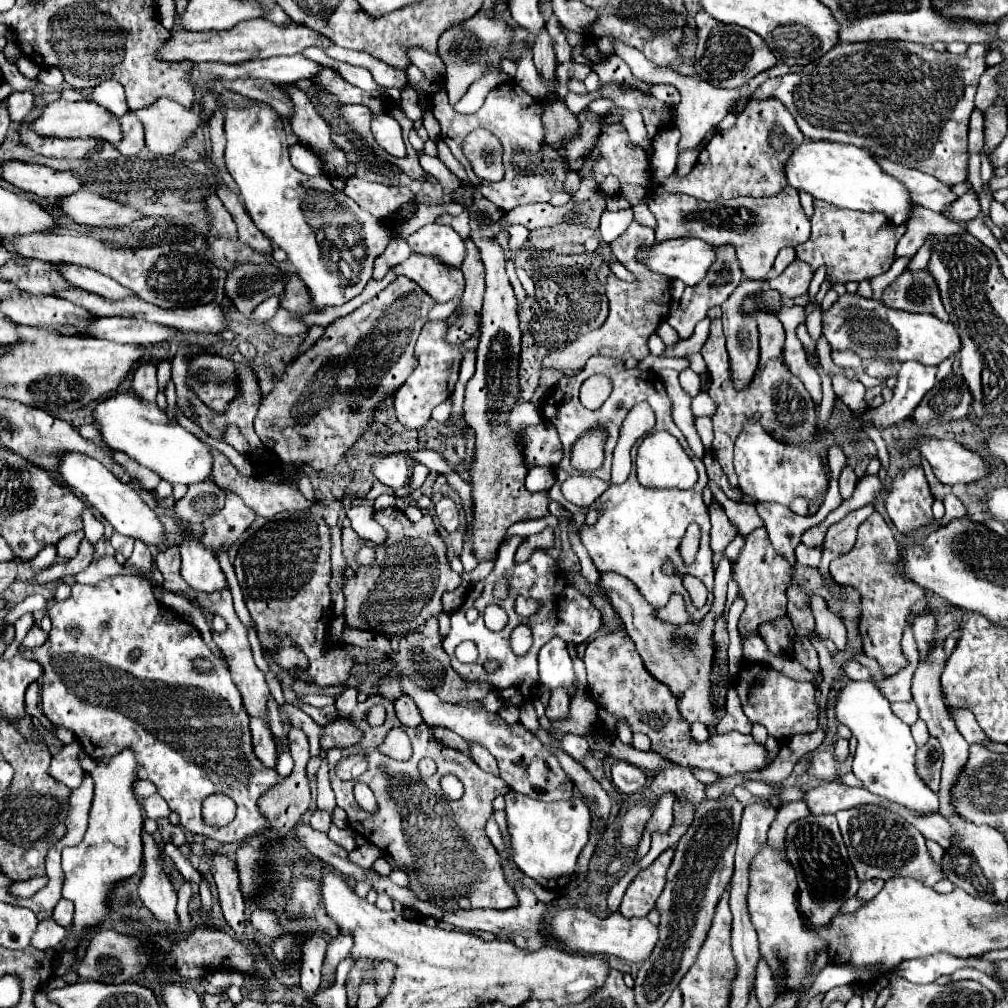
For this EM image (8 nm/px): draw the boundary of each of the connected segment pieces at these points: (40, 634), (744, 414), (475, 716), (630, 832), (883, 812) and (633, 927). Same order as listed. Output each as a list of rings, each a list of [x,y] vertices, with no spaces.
[[[34,623],[34,625],[32,625],[32,629],[30,629],[30,633],[24,637],[22,645],[24,645],[24,647],[28,647],[28,649],[36,649],[36,647],[40,647],[46,639],[48,639],[48,633],[44,633],[44,631],[42,631],[42,627],[40,627],[38,623]]]
[[[758,311],[758,329],[760,329],[760,363],[754,373],[752,383],[746,389],[736,389],[732,383],[732,373],[730,373],[730,361],[726,353],[726,343],[724,343],[724,333],[722,333],[722,321],[714,319],[710,337],[704,343],[700,353],[708,365],[710,373],[710,389],[708,395],[716,401],[718,409],[716,415],[712,415],[714,421],[714,445],[712,453],[722,465],[722,471],[726,473],[728,481],[732,487],[738,487],[738,477],[734,473],[732,465],[732,445],[734,439],[746,419],[750,419],[754,413],[760,411],[762,415],[762,425],[768,429],[768,433],[774,433],[780,441],[786,441],[790,445],[802,445],[802,441],[810,441],[814,437],[814,429],[818,429],[816,423],[816,405],[802,385],[798,377],[794,377],[788,367],[782,361],[782,351],[784,351],[784,327],[778,321],[778,317],[770,311]]]
[[[408,675],[400,677],[400,687],[402,687],[404,695],[414,699],[414,703],[418,705],[418,709],[422,713],[424,723],[444,725],[444,727],[452,729],[454,733],[458,733],[460,737],[466,737],[470,741],[478,741],[480,745],[484,745],[494,755],[494,759],[498,761],[500,779],[504,779],[512,791],[518,791],[522,795],[528,795],[532,799],[540,799],[540,801],[558,801],[558,799],[570,799],[572,797],[572,789],[574,789],[572,779],[564,773],[558,759],[522,723],[508,725],[496,713],[488,713],[482,707],[474,709],[468,705],[442,703],[436,693],[432,693],[426,687],[420,687]]]
[[[642,803],[630,807],[630,809],[622,815],[622,819],[620,819],[620,825],[622,825],[622,831],[620,831],[622,845],[634,847],[634,849],[638,847],[650,815],[652,815],[652,807],[650,807],[650,805],[642,805]]]
[[[860,805],[854,809],[838,811],[836,819],[848,849],[848,857],[856,869],[858,881],[874,877],[878,879],[914,877],[924,885],[932,887],[936,881],[944,877],[942,869],[936,867],[934,861],[930,859],[926,839],[922,837],[922,833],[898,813],[880,805]]]
[[[570,907],[558,911],[548,921],[548,933],[560,941],[564,947],[578,951],[578,953],[590,953],[590,955],[614,955],[628,963],[642,963],[646,957],[650,957],[656,941],[658,941],[658,927],[652,925],[646,917],[644,919],[628,919],[622,917],[622,913],[614,913],[610,917],[596,917],[586,909]]]

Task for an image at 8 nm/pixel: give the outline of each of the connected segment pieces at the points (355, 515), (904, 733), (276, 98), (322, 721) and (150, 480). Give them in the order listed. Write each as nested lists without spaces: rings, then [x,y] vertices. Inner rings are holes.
[[[356,505],[356,507],[348,509],[348,519],[360,539],[364,539],[366,543],[372,543],[372,545],[382,545],[386,541],[386,531],[372,519],[372,513],[374,513],[372,507]]]
[[[846,681],[838,691],[836,717],[858,739],[852,771],[870,793],[904,805],[916,817],[938,813],[938,795],[926,787],[926,783],[916,773],[916,743],[912,739],[910,727],[894,717],[888,699],[878,691],[874,683]]]
[[[242,79],[242,81],[220,81],[220,83],[228,91],[234,91],[234,93],[240,93],[240,95],[252,99],[252,101],[270,105],[282,117],[290,117],[290,113],[292,113],[292,107],[290,107],[290,101],[286,99],[286,95],[270,81]]]
[[[292,703],[296,708],[302,709],[309,714],[312,719],[320,726],[326,726],[337,719],[337,711],[335,704],[328,705],[323,708],[315,708],[307,704]]]
[[[116,451],[116,453],[114,453],[114,459],[116,459],[122,467],[126,467],[126,471],[130,471],[130,475],[134,475],[134,477],[140,481],[140,485],[144,485],[146,489],[154,489],[154,487],[160,483],[158,473],[146,469],[144,465],[138,465],[134,459],[126,457],[124,453],[118,453],[118,451]]]

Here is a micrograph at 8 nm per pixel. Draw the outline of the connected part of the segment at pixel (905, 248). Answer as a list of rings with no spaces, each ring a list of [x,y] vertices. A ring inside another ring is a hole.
[[[916,205],[912,211],[912,219],[906,223],[906,233],[896,245],[896,257],[914,257],[930,233],[958,235],[958,233],[964,233],[964,227],[940,213],[934,213],[930,209]]]

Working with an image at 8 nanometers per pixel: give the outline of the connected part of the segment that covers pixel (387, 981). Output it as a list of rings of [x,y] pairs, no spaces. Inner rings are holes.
[[[380,961],[376,971],[374,971],[374,983],[376,983],[376,991],[382,999],[386,999],[388,995],[388,989],[392,985],[392,977],[394,977],[394,965],[388,963],[388,961]]]

